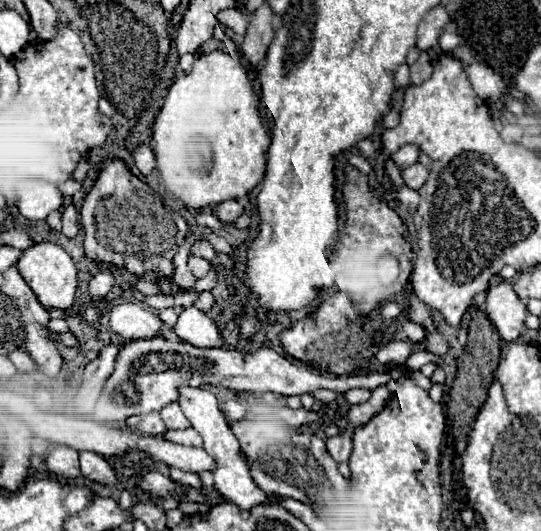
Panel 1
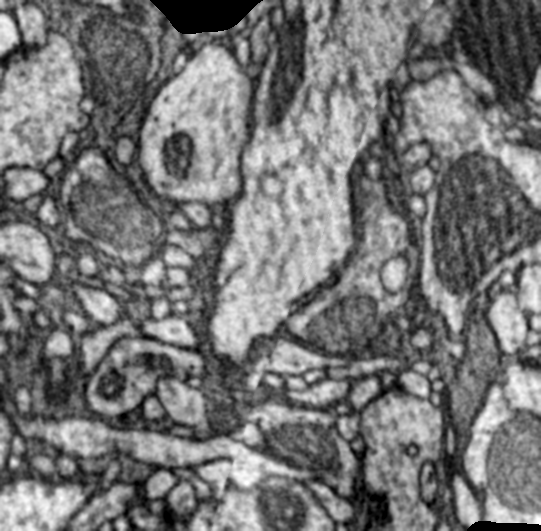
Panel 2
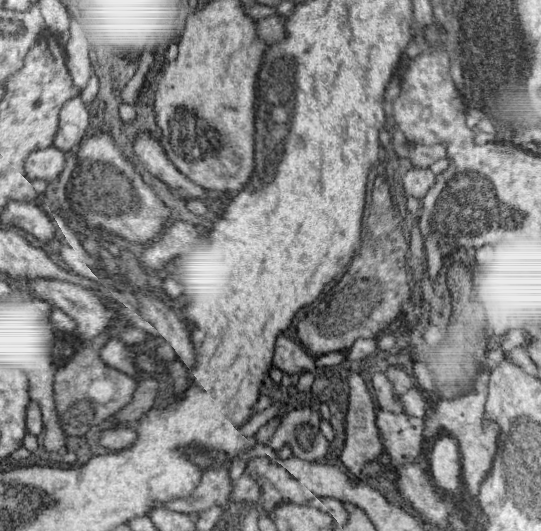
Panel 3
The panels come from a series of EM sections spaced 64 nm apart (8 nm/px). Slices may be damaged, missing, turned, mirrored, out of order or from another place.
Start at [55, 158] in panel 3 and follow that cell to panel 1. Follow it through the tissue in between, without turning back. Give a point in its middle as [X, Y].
[37, 198]

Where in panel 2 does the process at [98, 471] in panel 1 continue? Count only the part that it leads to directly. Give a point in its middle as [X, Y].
[66, 466]

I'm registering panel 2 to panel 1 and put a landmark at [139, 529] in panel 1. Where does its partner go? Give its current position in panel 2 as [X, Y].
[117, 526]

